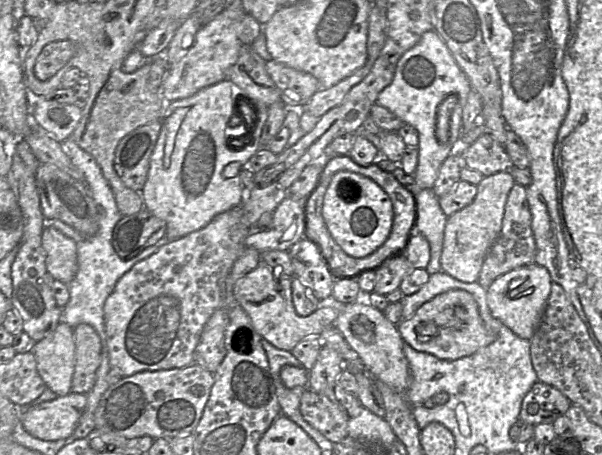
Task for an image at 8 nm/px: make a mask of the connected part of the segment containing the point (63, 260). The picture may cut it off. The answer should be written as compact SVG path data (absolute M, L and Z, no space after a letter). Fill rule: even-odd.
M52 225L42 233L42 246L46 253L46 266L51 276L69 284L78 270L76 242Z

